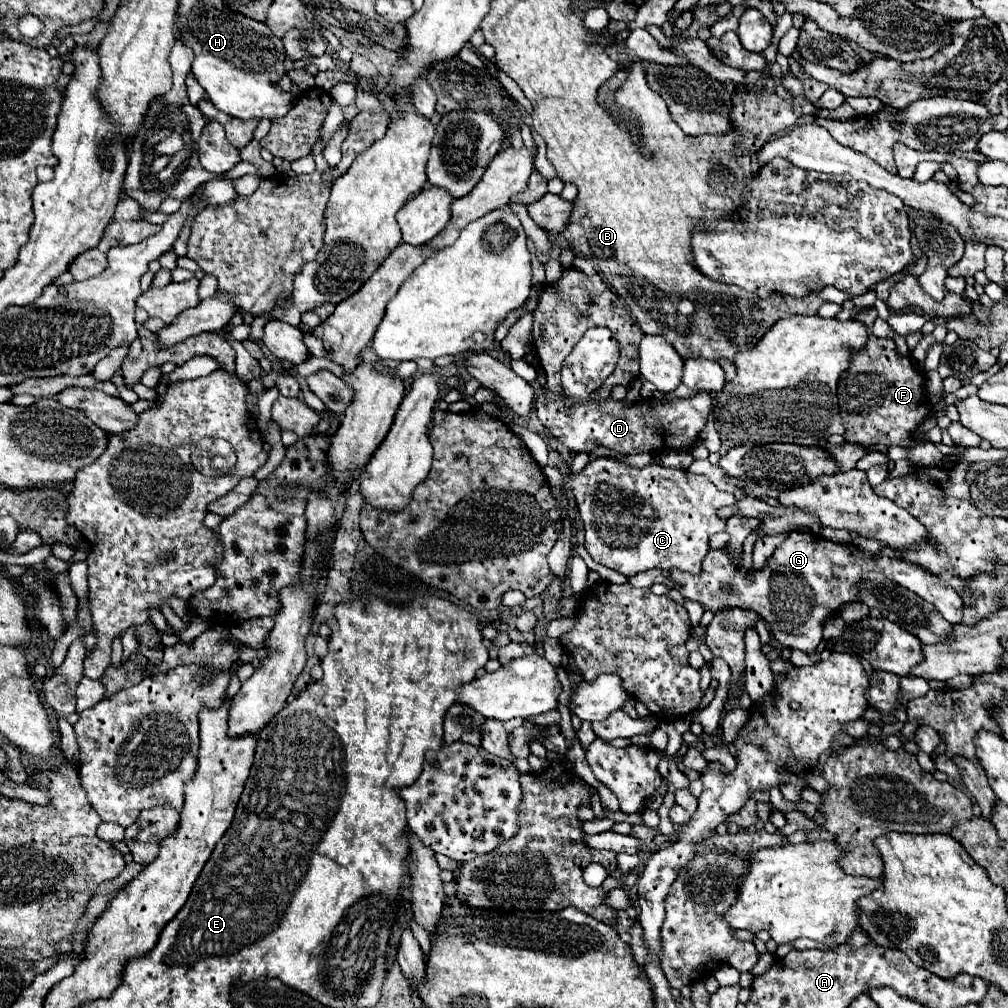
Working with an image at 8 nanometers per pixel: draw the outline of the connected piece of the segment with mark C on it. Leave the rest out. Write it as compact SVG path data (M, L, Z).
M606 457L592 459L590 465L586 465L586 469L580 471L578 475L568 473L554 483L564 485L574 493L586 529L584 547L588 549L590 557L596 563L614 569L626 577L632 577L648 569L672 569L672 567L678 567L688 573L698 573L700 563L710 549L708 537L726 529L726 521L720 519L716 511L722 505L734 503L734 495L718 491L706 475L694 475L686 469L670 469L662 465L650 465L644 469L624 467L618 461Z

